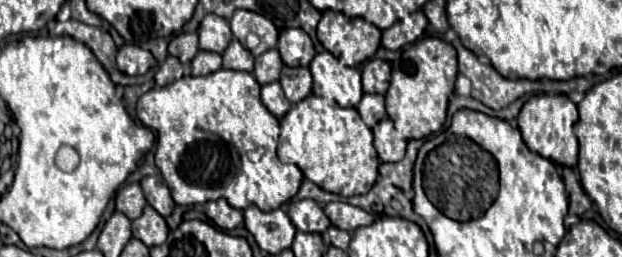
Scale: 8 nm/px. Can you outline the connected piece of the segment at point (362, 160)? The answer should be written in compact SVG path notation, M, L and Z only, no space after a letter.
M310 94L292 106L280 120L280 128L278 158L284 164L296 164L316 186L340 196L358 196L376 182L380 160L372 144L372 130L354 108L340 108Z

